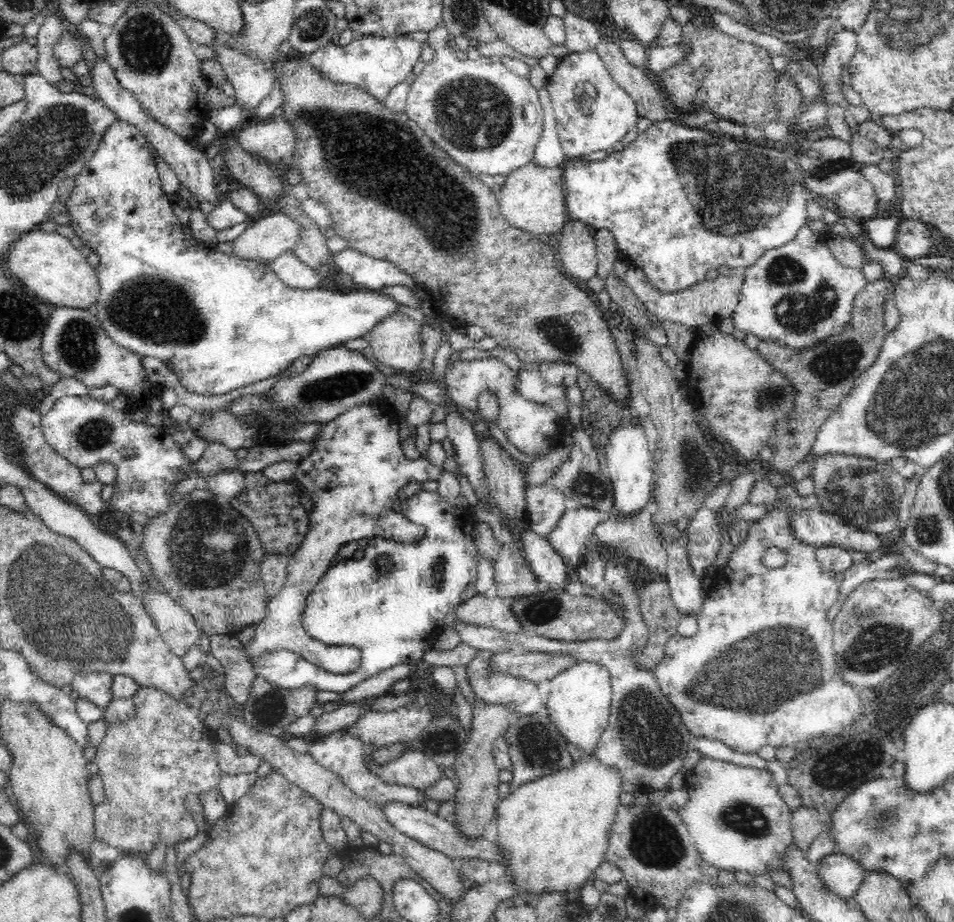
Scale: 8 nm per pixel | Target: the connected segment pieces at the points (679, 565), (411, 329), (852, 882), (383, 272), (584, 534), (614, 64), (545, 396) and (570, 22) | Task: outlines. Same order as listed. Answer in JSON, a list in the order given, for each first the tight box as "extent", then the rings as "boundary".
[{"extent":[663,539,705,615],"boundary":[[[672,539],[664,542],[664,545],[667,550],[667,566],[663,578],[669,584],[674,605],[681,615],[687,612],[698,614],[705,592],[690,567],[688,549],[682,539]]]},{"extent":[366,312,424,376],"boundary":[[[394,312],[370,330],[366,352],[382,365],[395,368],[398,374],[412,376],[421,369],[424,356],[421,327],[408,315]]]},{"extent":[816,854,865,901],"boundary":[[[846,854],[827,855],[816,868],[830,893],[849,901],[853,901],[865,880],[862,866]]]},{"extent":[332,246,418,292],"boundary":[[[348,246],[332,254],[335,272],[344,272],[353,280],[356,289],[378,291],[386,286],[402,285],[413,292],[418,288],[415,280],[391,262],[362,254]]]},{"extent":[546,507,608,564],"boundary":[[[580,507],[576,510],[566,510],[564,515],[556,524],[556,528],[546,536],[550,546],[568,564],[579,564],[587,554],[587,543],[594,532],[594,528],[608,514],[592,509],[591,507]]]},{"extent":[595,42,666,123],"boundary":[[[612,42],[612,50],[595,51],[600,54],[612,78],[630,95],[640,117],[646,117],[653,123],[666,120],[663,93],[654,87],[646,72],[632,66],[628,59],[624,60],[618,44]]]},{"extent":[517,367,571,419],"boundary":[[[535,367],[523,368],[517,371],[519,392],[528,401],[548,405],[554,409],[560,418],[568,419],[571,403],[567,398],[567,387],[550,385]]]},{"extent":[564,11,602,52],"boundary":[[[567,11],[564,17],[567,38],[565,40],[568,52],[586,52],[595,50],[601,41],[602,35],[596,28],[596,24],[581,12]]]}]

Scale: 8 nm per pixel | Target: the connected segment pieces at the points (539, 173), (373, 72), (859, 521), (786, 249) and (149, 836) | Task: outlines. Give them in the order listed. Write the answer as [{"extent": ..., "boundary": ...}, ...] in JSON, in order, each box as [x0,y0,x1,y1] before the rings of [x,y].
[{"extent":[497,161,570,238],"boundary":[[[531,161],[523,168],[514,170],[506,176],[497,199],[502,216],[509,222],[509,225],[543,238],[549,234],[561,233],[570,219],[565,201],[563,174],[562,166],[542,168],[536,167]]]},{"extent":[307,35,423,102],"boundary":[[[358,35],[346,46],[332,42],[312,52],[307,58],[314,70],[325,74],[332,82],[359,86],[378,102],[384,102],[386,94],[400,82],[406,80],[418,60],[421,60],[423,44],[418,35],[412,37],[380,37],[376,35]]]},{"extent":[807,454,906,538],"boundary":[[[846,454],[816,455],[807,457],[807,461],[812,466],[809,477],[813,480],[813,494],[820,502],[820,510],[836,513],[846,524],[883,538],[899,526],[899,499],[906,478],[899,477],[889,461],[876,462],[873,458]]]},{"extent":[733,223,868,349],"boundary":[[[805,223],[794,240],[780,248],[768,250],[743,276],[739,301],[733,312],[734,328],[746,334],[754,334],[761,340],[778,341],[792,349],[814,346],[834,333],[839,333],[850,320],[853,300],[868,284],[863,270],[842,266],[826,245],[826,235],[814,233]]]},{"extent":[92,681,223,856],"boundary":[[[196,681],[193,689],[185,699],[176,699],[176,697],[172,697],[172,695],[170,695],[170,693],[166,693],[166,691],[162,691],[154,687],[139,685],[138,690],[134,693],[132,698],[135,708],[134,714],[124,722],[107,723],[102,742],[97,746],[96,756],[92,760],[98,765],[99,769],[97,773],[102,779],[105,792],[103,801],[94,805],[93,810],[96,841],[104,842],[105,844],[119,848],[121,855],[147,856],[159,843],[164,843],[164,847],[167,847],[169,845],[174,845],[175,843],[187,842],[189,838],[192,838],[196,833],[198,833],[198,827],[188,810],[188,806],[186,806],[186,796],[188,796],[188,794],[196,794],[196,796],[200,796],[202,792],[208,792],[208,790],[212,790],[212,788],[219,788],[218,784],[223,774],[222,769],[218,764],[216,747],[214,747],[214,740],[216,737],[204,726],[203,720],[198,718],[202,700],[208,696],[208,691],[209,690],[204,688],[202,682]]]}]

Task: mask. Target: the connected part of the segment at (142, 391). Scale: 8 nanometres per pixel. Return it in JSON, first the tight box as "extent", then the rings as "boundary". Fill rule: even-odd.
{"extent":[41,307,163,410],"boundary":[[[56,307],[48,319],[41,338],[41,359],[46,367],[63,377],[75,378],[86,388],[116,386],[118,397],[126,397],[134,403],[134,410],[141,410],[152,398],[163,394],[163,386],[148,379],[142,366],[142,355],[114,342],[104,327],[98,324],[95,312],[79,308]]]}

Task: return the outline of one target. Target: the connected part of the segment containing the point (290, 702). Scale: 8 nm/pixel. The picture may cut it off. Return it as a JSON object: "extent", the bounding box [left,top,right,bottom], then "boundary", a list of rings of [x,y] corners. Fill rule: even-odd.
{"extent":[243,676,317,737],"boundary":[[[256,676],[250,688],[250,698],[246,700],[243,706],[243,719],[250,725],[250,728],[273,734],[274,736],[284,737],[284,730],[296,722],[298,718],[308,714],[310,709],[317,703],[317,688],[313,686],[302,686],[296,690],[286,690],[285,688],[270,689],[269,682],[261,676]]]}

